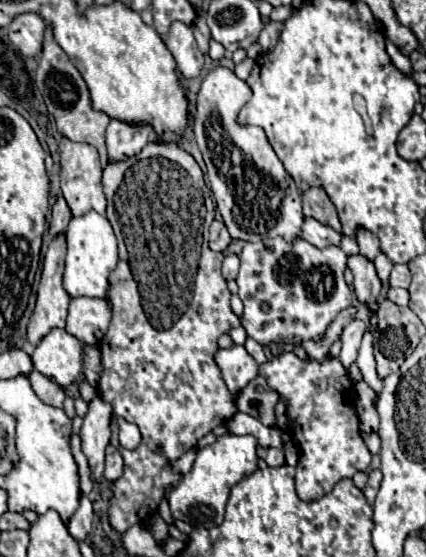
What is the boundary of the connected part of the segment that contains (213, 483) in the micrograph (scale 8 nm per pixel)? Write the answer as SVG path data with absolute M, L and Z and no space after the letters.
M224 434L218 436L214 444L202 448L196 454L194 466L188 474L182 476L178 486L174 486L168 494L170 510L176 520L184 520L194 528L214 528L224 520L224 508L230 494L230 486L250 476L258 468L256 456L256 438L254 436L236 436Z

